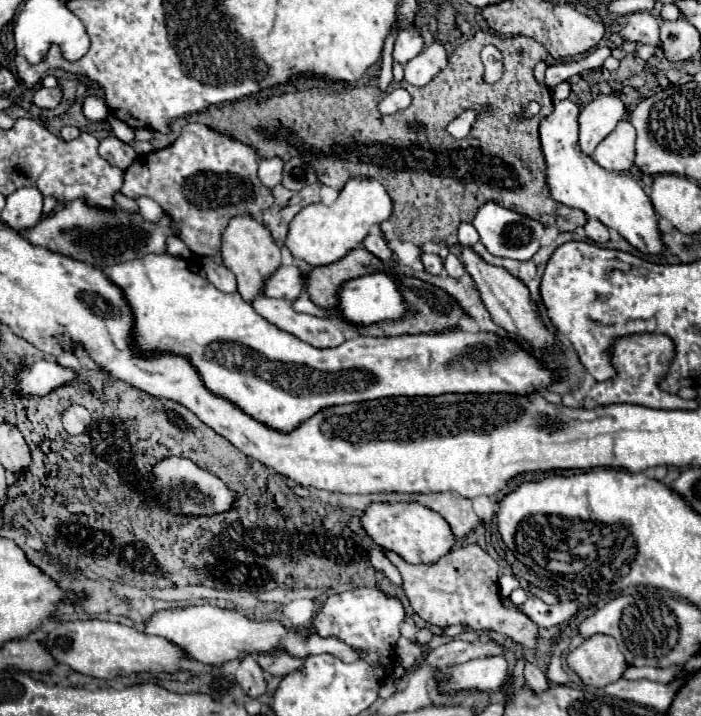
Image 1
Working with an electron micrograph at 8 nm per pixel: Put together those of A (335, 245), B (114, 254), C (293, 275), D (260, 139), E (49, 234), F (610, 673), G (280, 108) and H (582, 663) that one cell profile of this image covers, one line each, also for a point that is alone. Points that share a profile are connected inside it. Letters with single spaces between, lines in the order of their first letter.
A
B E
C
D G
F H

